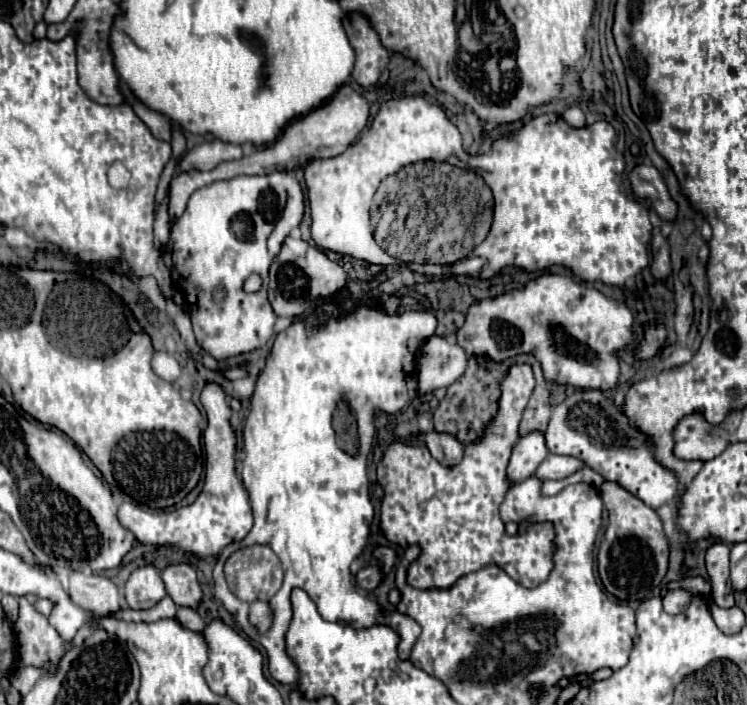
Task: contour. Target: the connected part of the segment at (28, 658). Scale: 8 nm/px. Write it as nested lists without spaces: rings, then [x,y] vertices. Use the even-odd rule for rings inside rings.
[[[19,598],[19,618],[17,618],[17,654],[19,654],[19,662],[17,666],[23,668],[23,666],[35,666],[43,672],[49,672],[49,674],[55,674],[57,672],[57,666],[61,662],[61,658],[65,656],[65,652],[73,646],[81,646],[84,643],[85,638],[89,636],[87,630],[83,630],[85,626],[91,626],[91,630],[94,629],[91,622],[84,624],[74,637],[72,642],[65,642],[57,630],[53,630],[53,626],[47,622],[47,618],[43,614],[39,614],[33,604],[27,600],[27,598]]]

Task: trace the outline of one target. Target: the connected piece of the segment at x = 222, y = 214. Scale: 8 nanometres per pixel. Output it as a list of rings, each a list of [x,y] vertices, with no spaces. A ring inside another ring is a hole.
[[[280,170],[265,176],[241,176],[241,178],[203,186],[197,192],[193,192],[193,196],[189,198],[185,214],[173,222],[171,236],[163,252],[163,260],[171,270],[175,288],[183,294],[185,300],[183,308],[191,316],[193,332],[197,336],[199,346],[205,352],[209,352],[215,360],[227,360],[257,350],[265,346],[265,342],[273,336],[273,324],[277,316],[267,298],[267,282],[269,282],[267,272],[273,256],[279,252],[281,238],[285,238],[295,226],[299,226],[303,218],[303,208],[305,208],[303,192],[294,171]],[[251,274],[259,274],[263,278],[261,290],[253,294],[243,290],[243,282]],[[215,286],[223,286],[229,292],[229,302],[225,302],[225,306],[213,308],[211,292]]]

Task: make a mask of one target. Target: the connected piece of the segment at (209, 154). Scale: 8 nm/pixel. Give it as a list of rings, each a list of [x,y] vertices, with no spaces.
[[[215,138],[211,142],[203,142],[201,146],[195,146],[191,152],[187,152],[183,156],[183,160],[179,162],[179,166],[185,172],[193,170],[193,168],[195,170],[213,170],[213,166],[219,166],[221,162],[237,160],[241,156],[243,156],[241,146]]]

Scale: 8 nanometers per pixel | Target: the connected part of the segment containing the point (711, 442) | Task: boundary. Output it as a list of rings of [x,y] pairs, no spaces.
[[[701,414],[685,416],[675,428],[675,454],[685,460],[711,460],[719,456],[727,442],[719,438]]]

